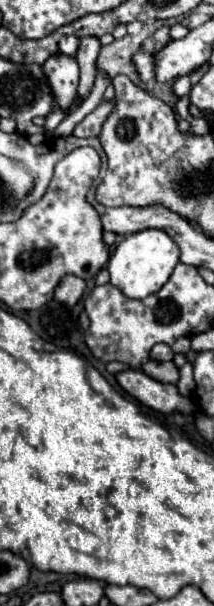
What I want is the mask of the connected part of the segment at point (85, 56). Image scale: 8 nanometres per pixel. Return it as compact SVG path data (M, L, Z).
M95 36L81 38L81 46L79 46L77 54L75 54L75 60L79 62L79 68L81 68L81 82L79 82L79 88L77 88L77 94L81 98L87 98L91 88L93 88L93 80L97 76L95 60L97 60L99 48L101 48L99 38L95 38Z

